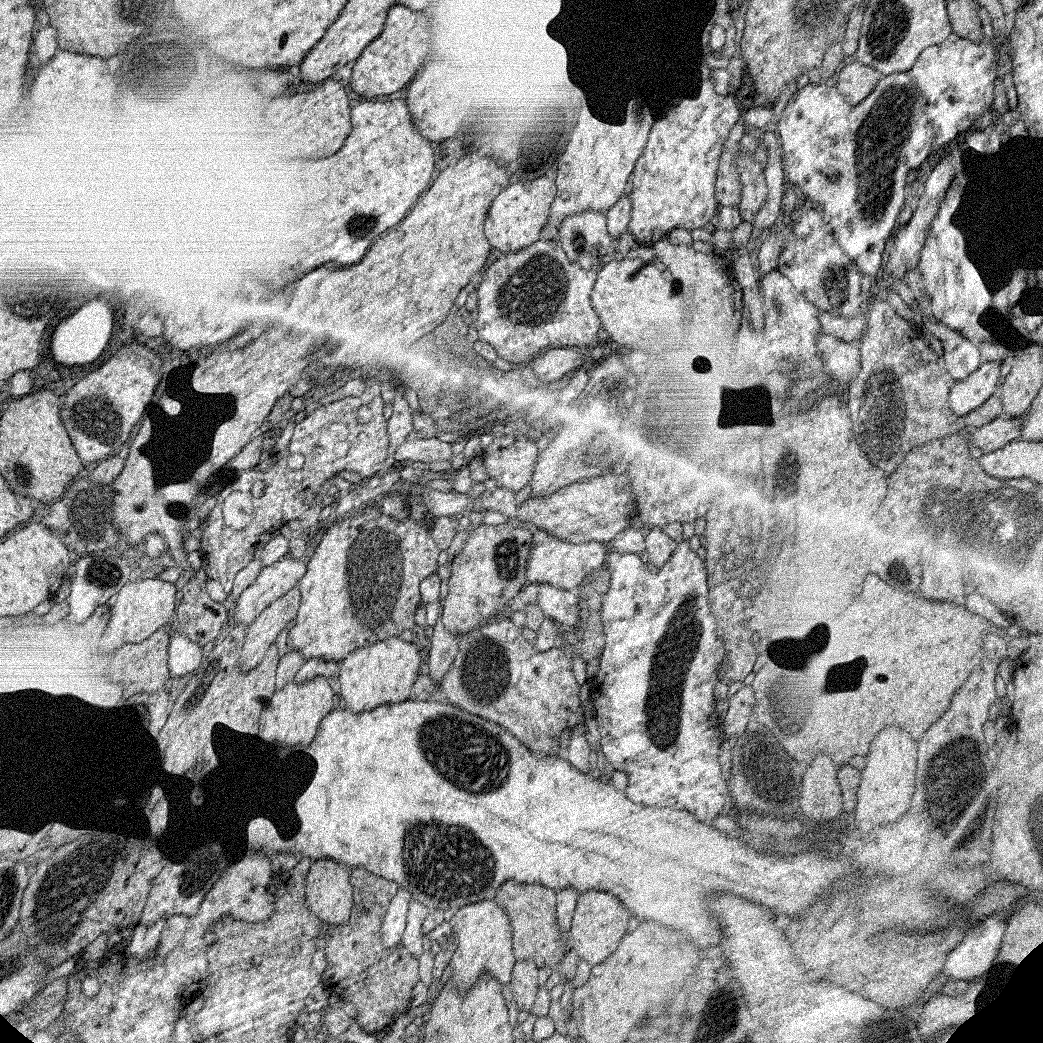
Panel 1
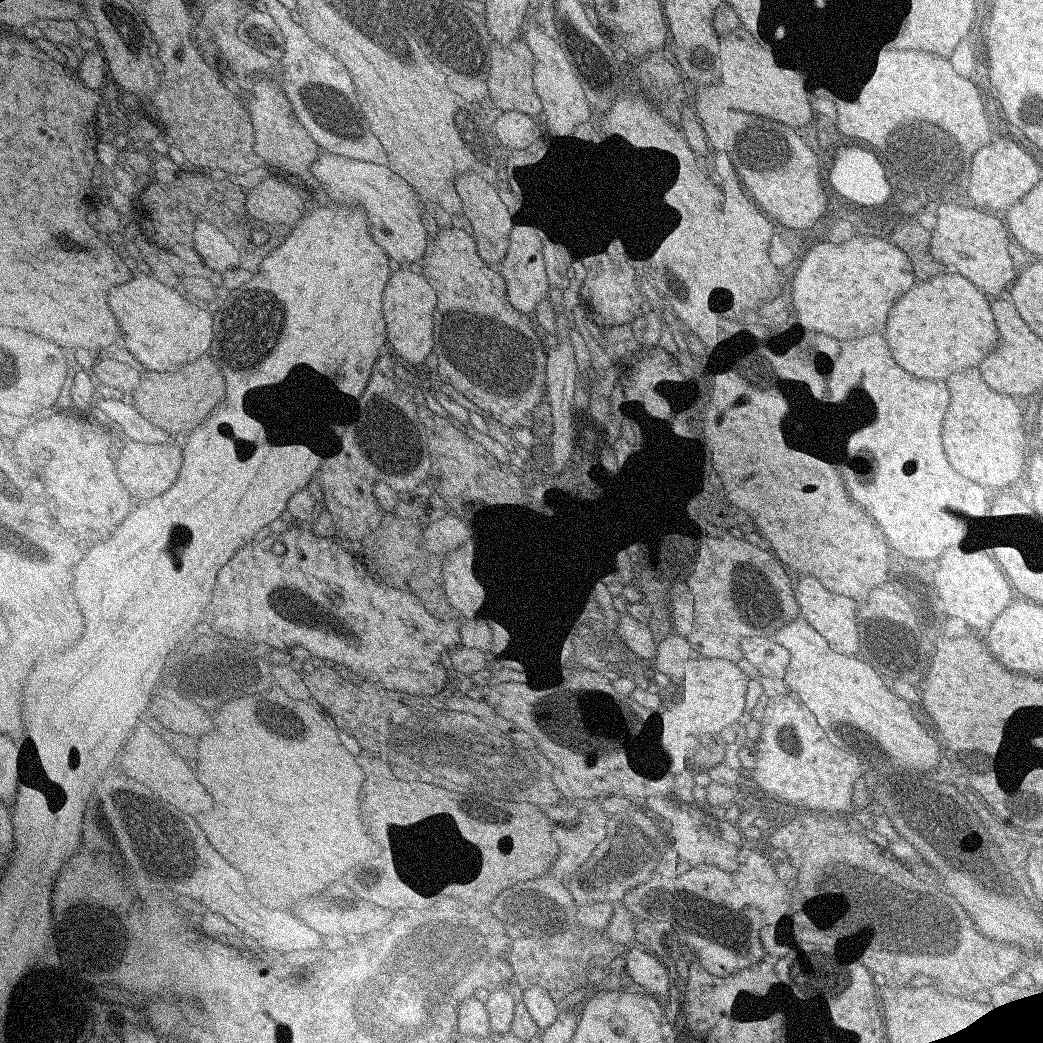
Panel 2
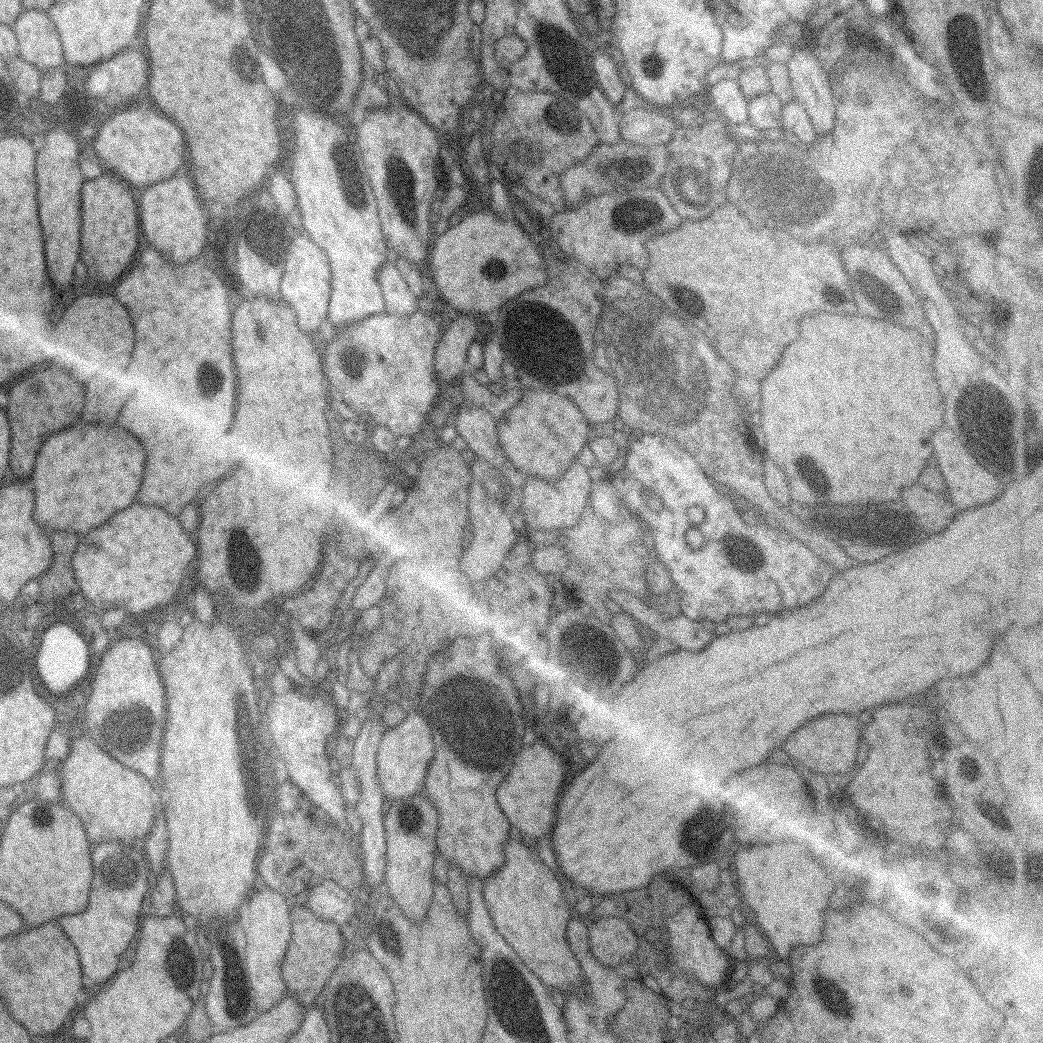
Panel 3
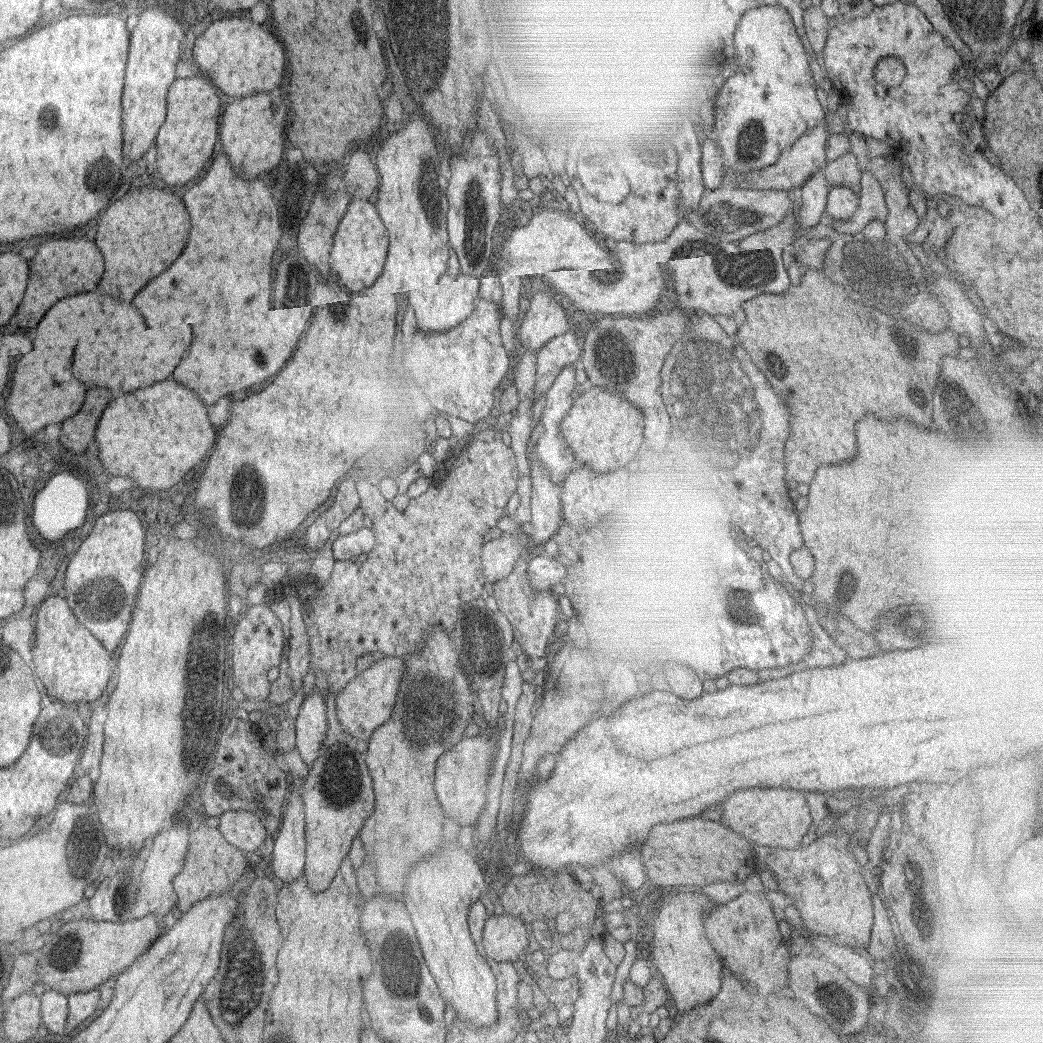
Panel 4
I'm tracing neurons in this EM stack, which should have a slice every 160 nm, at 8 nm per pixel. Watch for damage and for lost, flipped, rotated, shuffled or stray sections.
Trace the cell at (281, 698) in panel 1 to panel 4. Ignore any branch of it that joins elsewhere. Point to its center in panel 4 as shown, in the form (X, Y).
(440, 891)

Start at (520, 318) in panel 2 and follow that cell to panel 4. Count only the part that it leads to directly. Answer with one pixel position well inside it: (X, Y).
(434, 706)

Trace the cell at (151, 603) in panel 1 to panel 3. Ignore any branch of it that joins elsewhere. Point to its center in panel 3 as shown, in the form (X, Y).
(268, 938)

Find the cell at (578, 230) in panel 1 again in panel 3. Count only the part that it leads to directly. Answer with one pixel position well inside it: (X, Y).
(400, 299)

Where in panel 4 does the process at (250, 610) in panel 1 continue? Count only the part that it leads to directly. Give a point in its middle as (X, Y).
(368, 700)

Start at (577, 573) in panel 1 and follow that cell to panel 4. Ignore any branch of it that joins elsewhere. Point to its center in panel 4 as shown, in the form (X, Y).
(586, 498)

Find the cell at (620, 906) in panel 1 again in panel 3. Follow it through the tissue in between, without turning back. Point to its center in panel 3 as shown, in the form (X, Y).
(829, 745)

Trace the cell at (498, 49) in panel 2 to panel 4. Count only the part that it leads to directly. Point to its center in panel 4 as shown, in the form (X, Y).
(212, 866)

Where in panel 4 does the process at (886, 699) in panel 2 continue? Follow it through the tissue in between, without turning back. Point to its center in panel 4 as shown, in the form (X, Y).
(413, 202)

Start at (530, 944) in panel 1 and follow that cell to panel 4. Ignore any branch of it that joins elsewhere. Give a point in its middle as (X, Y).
(696, 852)

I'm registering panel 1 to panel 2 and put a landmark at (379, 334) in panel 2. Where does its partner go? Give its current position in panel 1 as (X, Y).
(399, 701)

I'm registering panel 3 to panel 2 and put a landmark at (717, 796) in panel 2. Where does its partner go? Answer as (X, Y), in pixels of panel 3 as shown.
(493, 161)

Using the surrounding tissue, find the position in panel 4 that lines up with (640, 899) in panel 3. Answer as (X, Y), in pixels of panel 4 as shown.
(552, 906)

